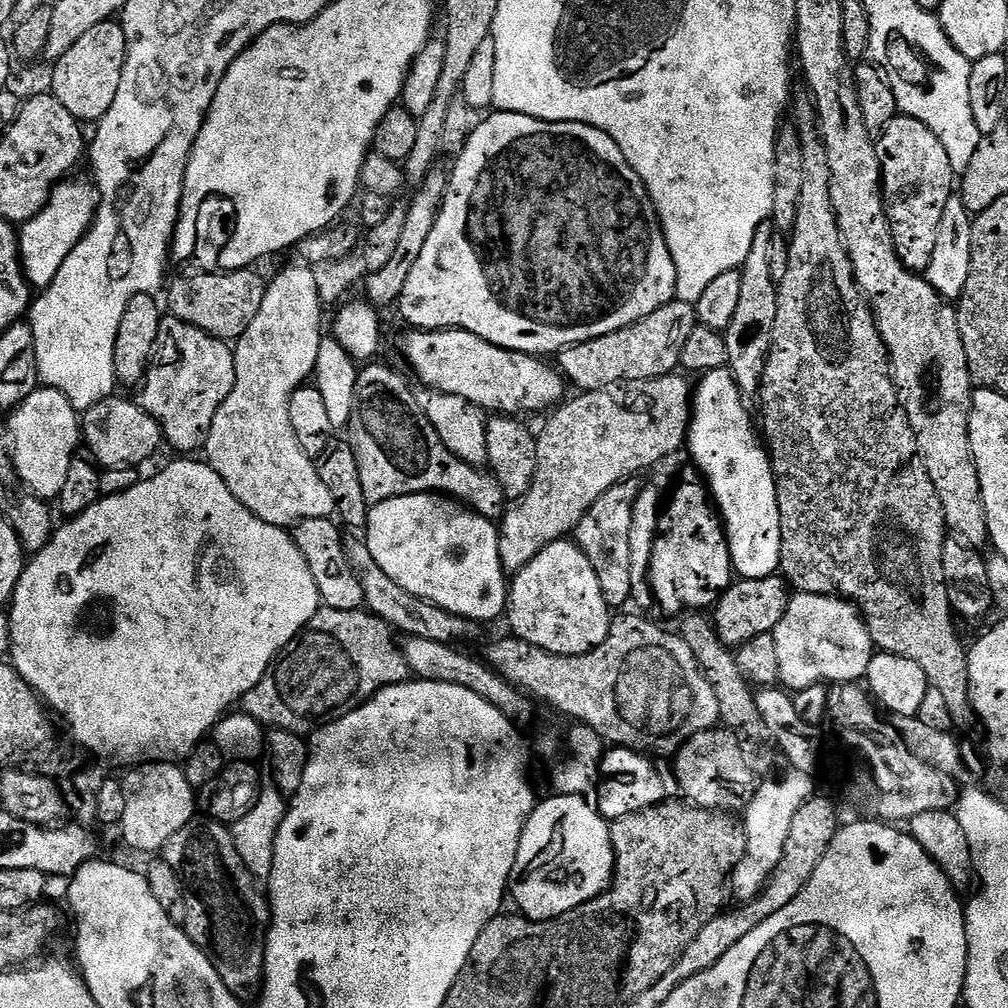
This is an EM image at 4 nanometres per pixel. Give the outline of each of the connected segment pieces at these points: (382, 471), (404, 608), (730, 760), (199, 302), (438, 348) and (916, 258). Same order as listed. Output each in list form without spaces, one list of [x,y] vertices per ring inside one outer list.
[[[368,362],[360,368],[356,410],[350,425],[350,443],[358,458],[358,478],[362,482],[362,494],[366,494],[368,505],[381,504],[399,496],[417,496],[420,492],[436,493],[471,508],[487,520],[499,521],[506,511],[506,497],[495,476],[484,468],[475,468],[472,464],[462,462],[462,458],[453,454],[442,438],[438,438],[438,430],[434,430],[430,418],[426,418],[424,405],[419,399],[416,401],[411,386],[394,369],[380,363]]]
[[[349,539],[346,547],[348,561],[352,563],[352,568],[358,574],[358,582],[362,582],[367,611],[373,612],[375,616],[387,621],[397,633],[404,636],[430,638],[430,642],[451,645],[460,642],[456,640],[476,640],[479,638],[481,625],[477,621],[462,618],[442,606],[431,604],[428,600],[423,600],[406,590],[402,590],[402,586],[398,586],[398,582],[394,582],[394,578],[390,578],[390,574],[386,574],[386,570],[382,570],[382,566],[378,566],[378,562],[374,562],[374,554],[370,554],[367,543],[363,539]]]
[[[717,726],[708,728],[691,736],[675,753],[676,780],[680,783],[683,799],[696,805],[697,808],[709,808],[711,812],[743,813],[752,800],[758,787],[758,780],[752,777],[753,765],[742,754],[742,746],[738,746],[738,738],[730,734],[727,728]]]
[[[250,267],[239,268],[233,272],[217,270],[217,272],[204,272],[201,276],[180,276],[173,284],[171,281],[167,285],[167,311],[184,322],[190,322],[192,326],[198,326],[200,330],[212,333],[213,336],[217,336],[220,340],[235,342],[240,339],[242,334],[246,334],[246,330],[250,330],[250,322],[254,322],[258,310],[262,310],[262,298],[266,298],[268,280],[265,277],[260,277],[256,271],[255,267]]]
[[[461,328],[408,330],[400,348],[412,372],[432,392],[454,394],[492,414],[524,414],[555,409],[565,399],[566,380],[539,356],[494,346]]]
[[[897,114],[879,133],[876,153],[880,159],[884,208],[888,211],[896,252],[911,272],[927,273],[930,258],[934,258],[934,242],[938,242],[938,226],[946,202],[954,194],[950,158],[930,126],[903,114]]]

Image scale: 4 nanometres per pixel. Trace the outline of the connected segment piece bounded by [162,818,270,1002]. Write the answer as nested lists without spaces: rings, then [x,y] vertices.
[[[193,818],[166,842],[162,858],[179,874],[184,887],[184,931],[211,956],[224,985],[239,1000],[252,1002],[262,991],[270,904],[250,870],[246,870],[246,862],[242,862],[242,854],[238,854],[234,846],[229,825],[211,818],[200,819]]]

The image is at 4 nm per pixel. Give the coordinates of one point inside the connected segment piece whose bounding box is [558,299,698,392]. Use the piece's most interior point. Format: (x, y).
(651, 348)

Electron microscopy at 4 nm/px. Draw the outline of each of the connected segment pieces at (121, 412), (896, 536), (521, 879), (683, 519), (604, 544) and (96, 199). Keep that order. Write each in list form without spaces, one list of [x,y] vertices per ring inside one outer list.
[[[120,394],[107,396],[102,402],[98,402],[93,408],[87,409],[82,416],[82,444],[86,449],[87,455],[101,469],[109,468],[140,468],[144,463],[159,450],[160,444],[164,440],[164,431],[158,426],[158,422],[154,418],[150,418],[150,414],[146,414],[146,410],[142,410],[142,406],[135,399],[123,400]]]
[[[804,98],[796,104],[796,117],[794,117],[795,123],[800,130],[800,141],[802,142],[802,155],[804,155],[804,173],[802,173],[802,199],[798,202],[798,218],[794,222],[790,233],[790,239],[792,241],[788,244],[788,265],[784,268],[784,277],[781,275],[778,280],[778,287],[776,293],[778,294],[778,318],[774,322],[774,334],[772,335],[772,349],[768,355],[768,361],[764,367],[764,373],[760,379],[760,391],[758,393],[758,399],[760,404],[764,407],[764,428],[762,424],[762,436],[766,441],[766,447],[768,454],[772,458],[772,469],[776,475],[776,497],[778,498],[778,510],[780,511],[780,529],[782,530],[782,550],[780,551],[780,572],[784,580],[796,592],[809,592],[810,594],[818,594],[819,596],[839,596],[841,600],[850,600],[860,610],[861,616],[864,618],[865,624],[868,625],[868,629],[872,634],[872,643],[881,652],[889,652],[895,656],[901,656],[902,658],[910,658],[914,662],[918,662],[918,666],[922,666],[922,670],[926,670],[926,678],[929,685],[934,690],[939,690],[946,701],[946,706],[950,709],[950,718],[953,725],[958,729],[964,728],[968,723],[973,723],[974,713],[972,711],[972,703],[970,702],[970,670],[968,669],[968,654],[966,651],[966,644],[960,641],[960,636],[956,633],[956,628],[952,625],[952,618],[954,618],[954,611],[951,606],[951,600],[947,594],[947,584],[943,578],[943,548],[946,541],[946,525],[944,522],[944,507],[942,502],[936,497],[936,487],[934,482],[930,478],[930,474],[926,470],[924,465],[924,457],[920,451],[920,443],[916,440],[914,430],[910,426],[908,416],[904,413],[903,407],[900,402],[900,393],[896,387],[896,382],[892,378],[892,366],[888,359],[888,348],[884,344],[884,339],[880,337],[880,331],[876,325],[876,317],[872,311],[872,305],[868,303],[867,296],[860,290],[859,284],[856,283],[856,274],[852,269],[852,258],[848,253],[848,248],[844,245],[844,236],[840,232],[840,227],[836,221],[836,210],[832,205],[832,171],[830,170],[830,158],[826,152],[826,146],[824,145],[824,137],[820,132],[820,125],[816,119],[816,110],[811,99]]]
[[[561,794],[561,796],[552,796],[549,800],[541,799],[536,805],[536,809],[530,814],[530,818],[526,822],[526,826],[522,830],[522,838],[518,842],[518,854],[514,858],[514,866],[512,873],[508,879],[508,892],[510,900],[517,904],[519,911],[527,916],[530,920],[553,920],[562,914],[566,914],[570,910],[574,910],[578,906],[582,906],[588,900],[592,900],[595,896],[600,896],[612,883],[612,869],[616,866],[616,855],[612,849],[612,829],[609,821],[605,820],[600,814],[599,808],[595,803],[589,802],[584,796],[569,796]]]
[[[691,471],[683,474],[683,483],[675,488],[660,513],[659,534],[648,567],[653,599],[666,614],[681,615],[686,611],[711,609],[734,582],[732,556],[723,520],[714,507],[703,477],[697,471]]]
[[[639,479],[622,480],[606,490],[590,510],[578,522],[574,533],[574,543],[590,558],[594,574],[598,574],[598,586],[602,586],[602,598],[606,598],[609,609],[624,610],[632,600],[630,582],[630,522],[634,522],[634,504],[638,502],[642,484]]]
[[[65,178],[52,191],[52,197],[46,206],[32,220],[27,220],[19,229],[20,262],[24,265],[24,276],[33,289],[49,288],[66,258],[70,258],[70,250],[82,242],[88,229],[96,220],[96,212],[100,207],[100,193],[95,183],[77,178]]]

